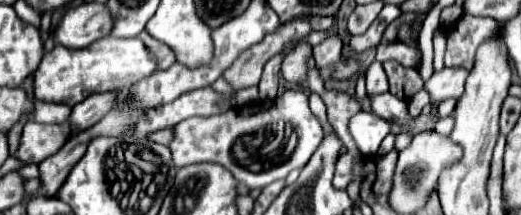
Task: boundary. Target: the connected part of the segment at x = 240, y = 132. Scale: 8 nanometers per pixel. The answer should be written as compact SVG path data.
M290 89L284 95L258 105L232 107L214 117L192 117L172 127L172 161L176 167L188 163L214 161L224 165L240 183L250 189L284 179L292 169L302 169L322 143L322 125L308 107L308 93Z

